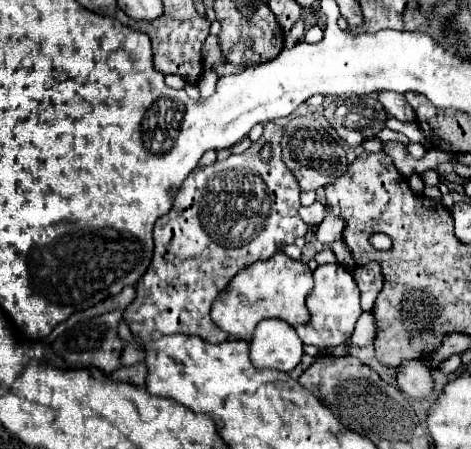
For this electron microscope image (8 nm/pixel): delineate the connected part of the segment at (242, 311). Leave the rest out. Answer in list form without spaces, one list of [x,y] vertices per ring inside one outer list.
[[[277,251],[267,261],[257,261],[247,269],[239,271],[227,289],[223,289],[211,309],[213,321],[231,337],[251,341],[251,335],[259,321],[263,319],[283,319],[289,325],[299,325],[309,319],[305,297],[313,289],[311,269],[301,263],[289,259],[283,251]]]

